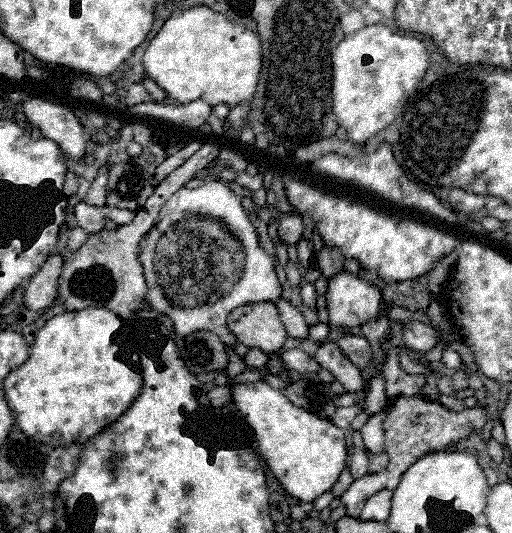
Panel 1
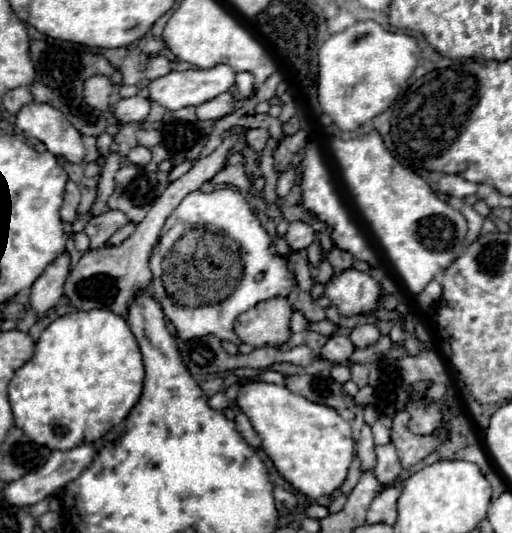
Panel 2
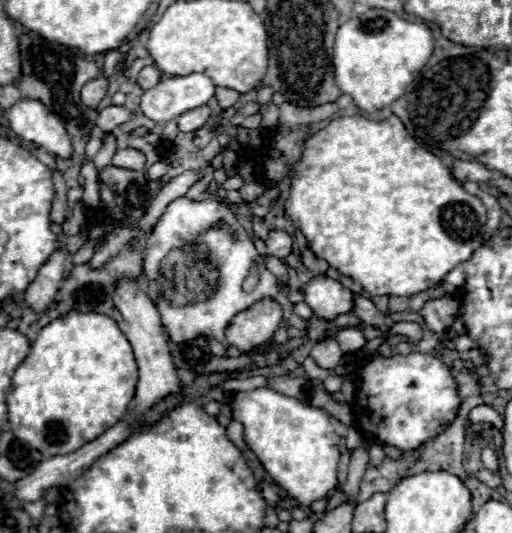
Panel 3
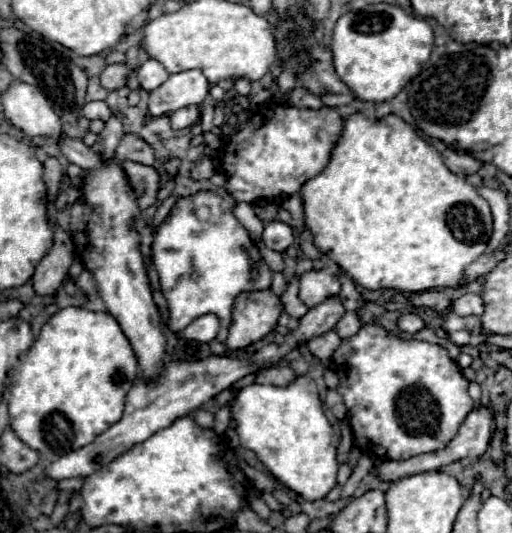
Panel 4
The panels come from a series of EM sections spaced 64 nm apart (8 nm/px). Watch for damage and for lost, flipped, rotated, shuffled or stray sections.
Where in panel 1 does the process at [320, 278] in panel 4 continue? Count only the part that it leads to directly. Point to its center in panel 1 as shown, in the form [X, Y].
[348, 302]

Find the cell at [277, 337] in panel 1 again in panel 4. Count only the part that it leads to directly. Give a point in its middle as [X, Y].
[256, 312]

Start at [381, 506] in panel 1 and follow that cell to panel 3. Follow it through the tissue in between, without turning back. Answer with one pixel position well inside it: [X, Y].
[369, 517]

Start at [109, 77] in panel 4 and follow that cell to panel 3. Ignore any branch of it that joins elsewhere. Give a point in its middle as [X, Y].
[94, 91]

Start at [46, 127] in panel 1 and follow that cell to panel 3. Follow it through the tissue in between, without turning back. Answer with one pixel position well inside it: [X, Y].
[32, 120]

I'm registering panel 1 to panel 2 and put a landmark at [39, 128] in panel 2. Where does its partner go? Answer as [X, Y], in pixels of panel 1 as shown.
[41, 112]

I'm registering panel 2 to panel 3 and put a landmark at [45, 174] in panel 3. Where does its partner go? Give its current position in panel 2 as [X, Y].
[53, 168]

